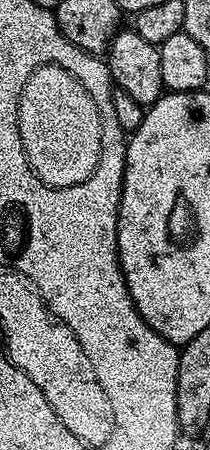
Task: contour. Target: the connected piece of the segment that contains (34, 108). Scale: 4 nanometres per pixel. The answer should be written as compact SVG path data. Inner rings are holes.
M47 64L27 79L22 94L28 100L28 132L32 132L32 136L22 138L22 146L36 176L52 188L69 188L88 180L100 161L101 123L97 121L96 128L68 124L68 120L84 120L84 112L97 110L85 87L66 69ZM44 120L64 120L64 124L44 124ZM40 128L68 128L68 132L80 132L80 136L36 136Z

